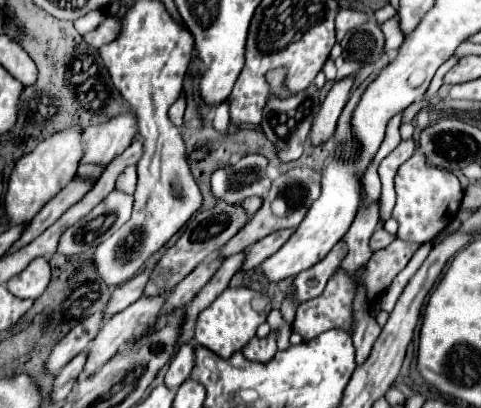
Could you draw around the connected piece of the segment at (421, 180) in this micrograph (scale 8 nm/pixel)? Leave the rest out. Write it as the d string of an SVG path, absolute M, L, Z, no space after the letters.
M416 151L396 173L396 205L392 211L392 217L398 221L398 239L410 241L410 243L430 243L434 237L438 237L446 225L450 225L450 219L456 215L456 211L462 205L464 191L460 187L458 177L442 167L434 167L426 163L426 157L422 157L420 151Z

